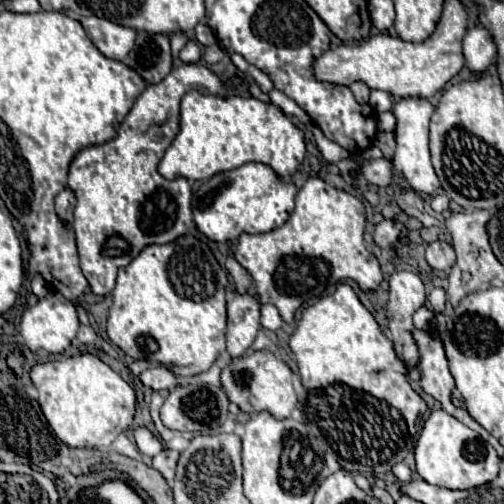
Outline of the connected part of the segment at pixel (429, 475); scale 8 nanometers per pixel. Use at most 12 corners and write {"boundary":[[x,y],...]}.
{"boundary":[[445,410],[415,446],[417,474],[449,490],[495,480],[495,448]]}

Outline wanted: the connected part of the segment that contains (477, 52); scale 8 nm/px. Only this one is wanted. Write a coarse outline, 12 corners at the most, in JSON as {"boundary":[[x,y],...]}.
{"boundary":[[475,26],[463,38],[465,66],[485,72],[497,48],[485,28]]}

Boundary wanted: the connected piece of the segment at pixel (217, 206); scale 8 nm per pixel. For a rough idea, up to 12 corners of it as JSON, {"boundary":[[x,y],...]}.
{"boundary":[[249,162],[191,200],[209,240],[279,228],[297,188]]}

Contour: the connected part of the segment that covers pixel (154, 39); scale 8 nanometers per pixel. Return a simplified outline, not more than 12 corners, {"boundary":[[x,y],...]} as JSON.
{"boundary":[[139,32],[125,64],[147,84],[171,72],[169,38]]}

